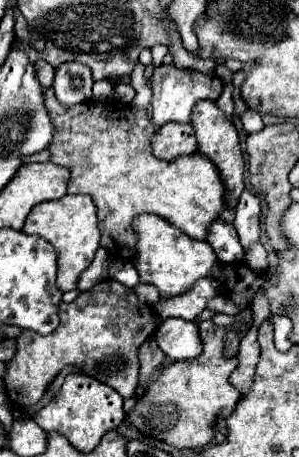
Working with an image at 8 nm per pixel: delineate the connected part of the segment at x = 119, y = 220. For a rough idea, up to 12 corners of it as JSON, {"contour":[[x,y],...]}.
{"contour":[[44,103],[68,193],[132,259],[142,213],[194,239],[226,209],[216,165],[154,157],[144,109]]}

